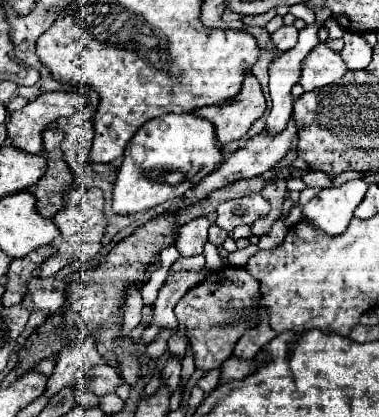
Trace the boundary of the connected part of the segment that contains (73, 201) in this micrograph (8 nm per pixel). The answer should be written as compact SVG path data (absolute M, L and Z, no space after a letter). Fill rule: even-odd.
M97 187L91 189L73 189L63 195L63 207L53 217L55 225L61 231L61 239L55 245L57 251L39 267L39 277L51 277L61 271L65 265L73 261L91 261L103 247L101 239L105 233L105 219L103 219L103 193Z

